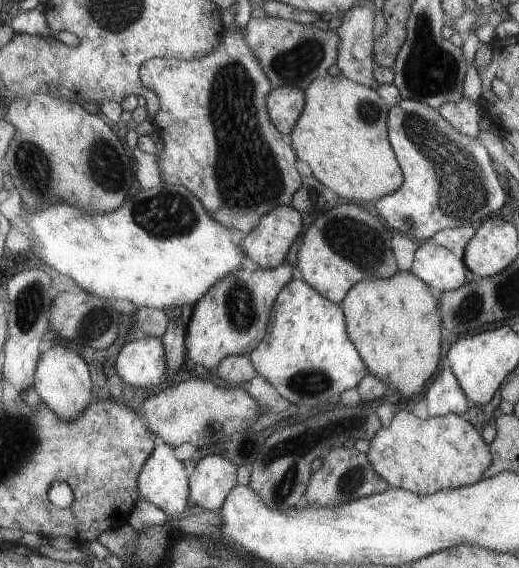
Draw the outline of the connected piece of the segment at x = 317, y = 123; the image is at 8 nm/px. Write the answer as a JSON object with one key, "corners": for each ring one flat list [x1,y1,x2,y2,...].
{"corners":[[339,74,315,78,308,83,304,93,304,112,297,118,293,132,288,135,288,140,297,151,298,160,306,162,314,178,352,203,359,200,372,202,400,188,404,175,401,173,393,147,390,146,389,138,386,138,388,106,382,102,382,98,374,92,374,89]]}

